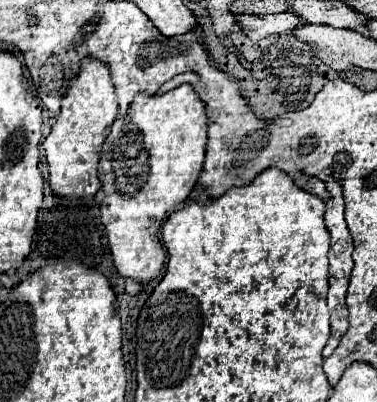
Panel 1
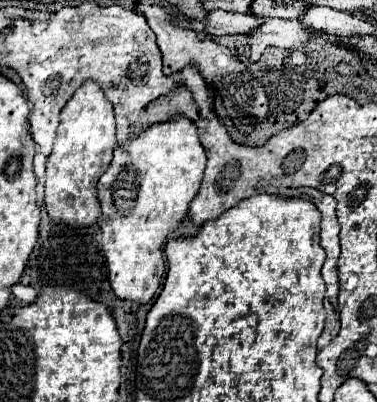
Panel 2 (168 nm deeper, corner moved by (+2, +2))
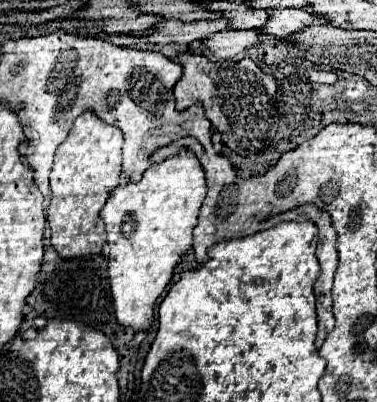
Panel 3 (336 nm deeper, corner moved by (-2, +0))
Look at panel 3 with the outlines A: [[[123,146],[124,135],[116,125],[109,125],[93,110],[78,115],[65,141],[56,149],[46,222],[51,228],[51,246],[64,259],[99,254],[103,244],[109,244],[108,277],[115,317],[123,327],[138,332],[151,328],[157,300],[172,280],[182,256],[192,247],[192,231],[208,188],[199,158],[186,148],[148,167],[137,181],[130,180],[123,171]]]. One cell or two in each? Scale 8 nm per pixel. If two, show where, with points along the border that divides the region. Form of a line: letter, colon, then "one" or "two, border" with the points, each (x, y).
A: two, border (124, 176), (110, 191), (99, 211), (104, 225), (106, 242)

